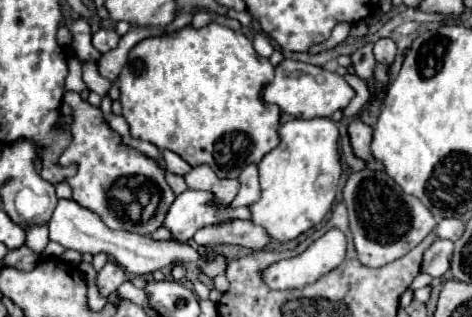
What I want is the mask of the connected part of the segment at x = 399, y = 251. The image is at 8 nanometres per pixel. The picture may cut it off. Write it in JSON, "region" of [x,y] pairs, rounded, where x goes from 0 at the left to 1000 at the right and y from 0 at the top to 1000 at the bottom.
{"region":[[[773,527],[756,546],[744,546],[727,590],[727,634],[739,666],[756,811],[769,836],[790,849],[867,798],[926,710],[913,666],[883,621],[854,609],[816,539],[790,539]]]}

